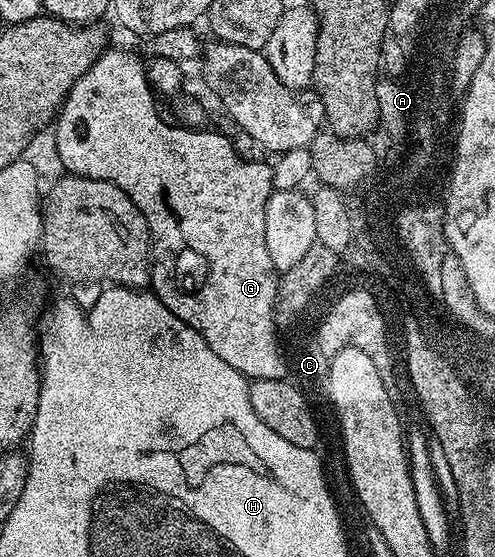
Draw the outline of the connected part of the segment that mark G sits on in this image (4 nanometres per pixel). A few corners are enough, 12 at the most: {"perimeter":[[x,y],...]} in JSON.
{"perimeter":[[105,48],[54,118],[148,224],[151,292],[268,371],[273,166],[163,121]]}

